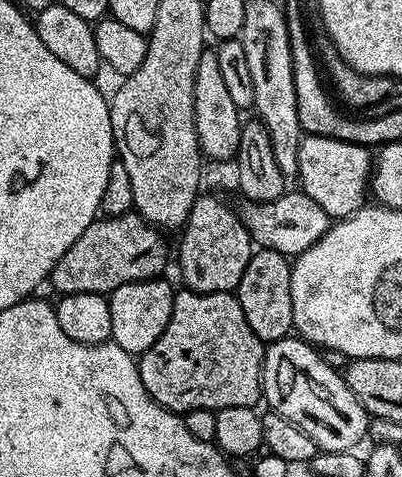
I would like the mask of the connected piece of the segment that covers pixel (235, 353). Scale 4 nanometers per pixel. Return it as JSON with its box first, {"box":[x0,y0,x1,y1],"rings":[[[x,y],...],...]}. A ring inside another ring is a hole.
{"box":[138,287,265,415],"rings":[[[183,287],[176,292],[173,311],[161,339],[138,358],[139,374],[145,391],[161,407],[184,415],[194,409],[218,411],[225,407],[255,407],[263,395],[263,354],[265,342],[253,335],[253,327],[245,320],[241,303],[230,293],[194,293]]]}

